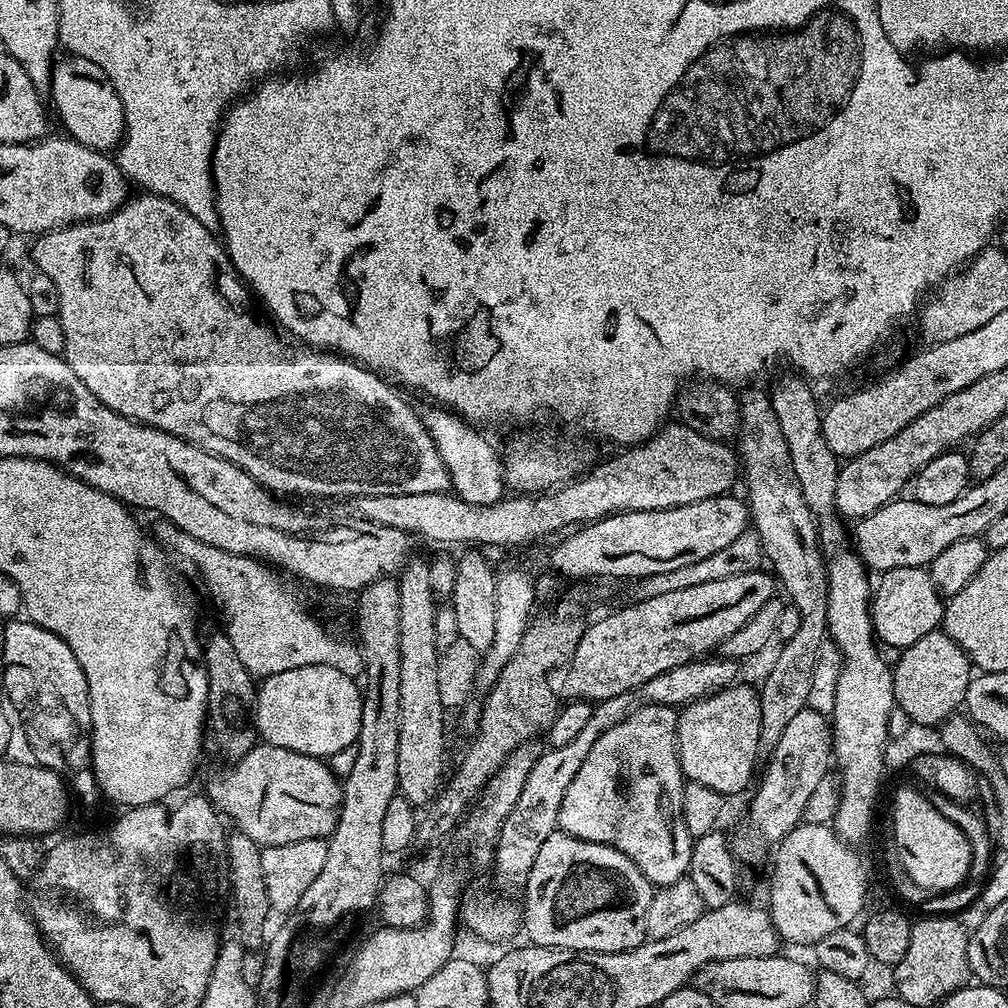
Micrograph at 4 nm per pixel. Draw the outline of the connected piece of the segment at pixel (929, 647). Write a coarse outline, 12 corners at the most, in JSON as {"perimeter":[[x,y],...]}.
{"perimeter":[[942,630],[903,649],[895,707],[938,726],[963,705],[974,675]]}

